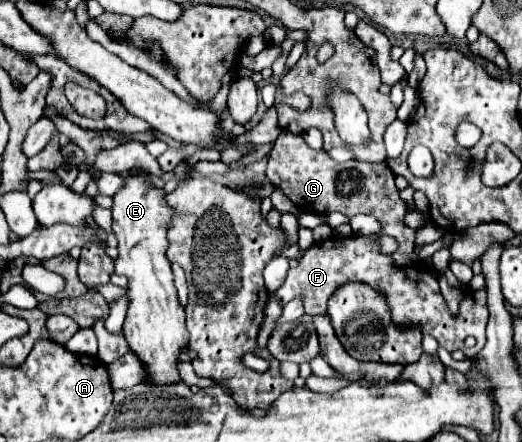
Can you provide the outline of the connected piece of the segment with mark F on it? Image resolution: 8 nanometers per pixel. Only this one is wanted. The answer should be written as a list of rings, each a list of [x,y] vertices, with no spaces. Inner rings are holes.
[[[373,232],[365,236],[351,236],[347,240],[329,238],[313,244],[309,250],[305,250],[303,258],[299,260],[299,266],[287,272],[283,286],[277,292],[273,292],[273,296],[277,298],[279,304],[287,304],[293,298],[303,298],[303,308],[307,314],[325,314],[327,300],[339,286],[347,282],[363,282],[369,284],[373,290],[383,292],[391,312],[391,320],[401,330],[417,326],[421,334],[431,334],[445,350],[453,352],[461,348],[467,356],[475,356],[485,346],[485,326],[489,320],[486,288],[477,291],[466,290],[466,311],[461,307],[457,316],[451,316],[439,292],[437,272],[433,268],[421,266],[423,262],[411,266],[397,266],[391,254],[381,252],[379,248],[381,236],[383,236],[381,232]],[[467,336],[473,336],[477,340],[477,344],[469,350],[463,346],[463,340]]]

